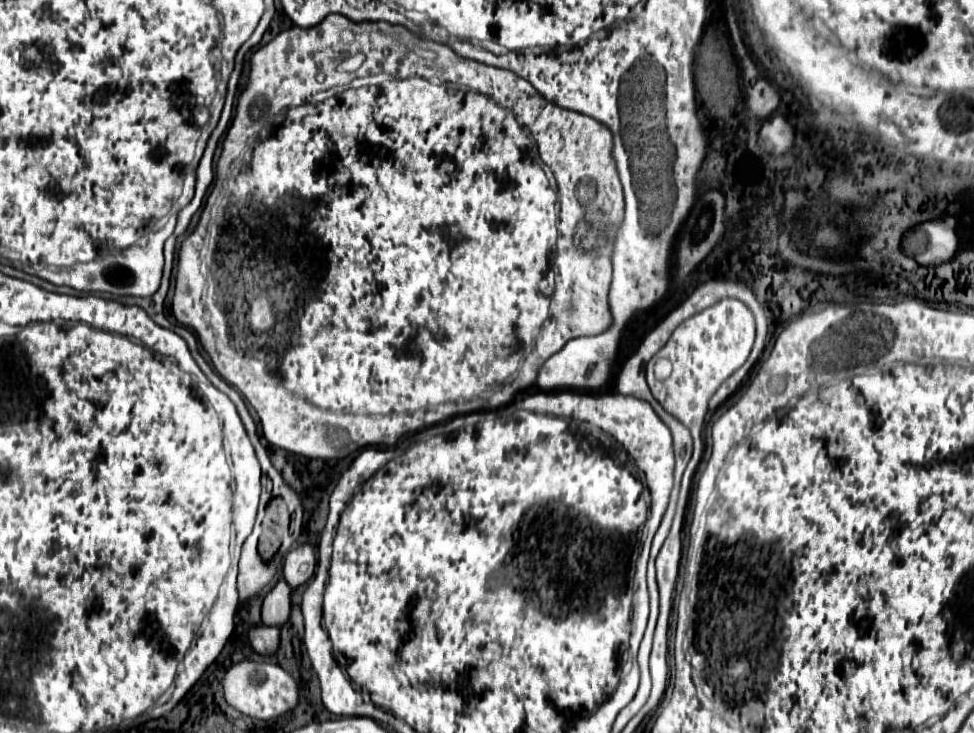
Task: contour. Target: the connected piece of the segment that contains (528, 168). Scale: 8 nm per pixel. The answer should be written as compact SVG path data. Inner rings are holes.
M340 14L326 16L324 22L310 30L292 26L252 54L250 84L238 96L236 116L224 140L212 191L205 201L196 230L180 246L172 313L178 323L192 328L198 334L203 350L212 358L215 371L228 384L238 388L238 392L256 410L264 438L272 446L306 458L344 458L364 446L392 446L400 436L426 428L428 424L436 424L458 414L506 406L512 402L518 390L526 390L536 382L536 374L542 362L562 350L568 340L600 334L610 326L610 210L618 206L620 216L624 206L622 184L618 170L614 168L612 148L612 132L604 124L598 124L598 120L572 110L562 110L560 106L538 96L526 80L514 76L512 72L464 60L456 56L446 44L424 42L404 26L392 26L388 22L354 24ZM346 28L356 34L356 40L350 44L340 40L342 30ZM371 52L374 52L374 68L370 70L369 76L355 78L352 82L388 82L392 86L358 88L350 94L338 94L340 100L332 100L330 96L322 102L316 102L318 74L333 72L336 67L342 71L355 72ZM266 114L274 114L272 120L266 120ZM594 212L600 212L608 218L604 238L606 244L586 250L586 246L582 246L578 240L578 224L586 224ZM552 260L554 266L558 266L558 274L552 269Z

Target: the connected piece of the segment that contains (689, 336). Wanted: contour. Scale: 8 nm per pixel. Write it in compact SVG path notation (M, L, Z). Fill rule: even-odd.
M722 298L714 306L684 320L672 332L664 348L646 366L646 378L654 398L662 404L666 412L676 416L692 432L692 438L694 438L694 456L682 476L678 504L688 502L690 482L702 456L702 448L704 448L702 426L704 426L704 416L708 412L708 400L718 390L718 386L746 362L754 344L754 334L756 334L756 326L754 326L754 314L750 312L750 308L736 298ZM658 358L668 358L674 366L672 374L666 380L658 380L654 376L654 364Z

